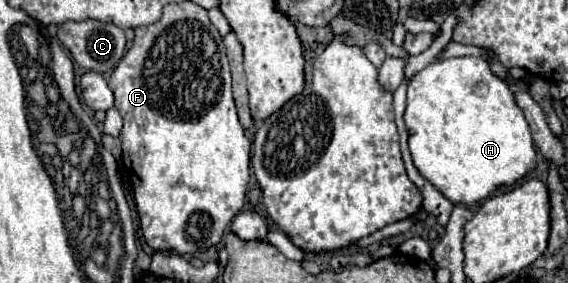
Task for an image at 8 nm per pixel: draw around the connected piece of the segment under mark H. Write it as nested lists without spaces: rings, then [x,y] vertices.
[[[481,56],[447,58],[417,72],[407,88],[407,110],[403,118],[415,168],[453,204],[471,206],[489,198],[497,188],[515,184],[537,164],[537,150],[523,112],[515,106],[509,86],[493,76],[487,60]]]

